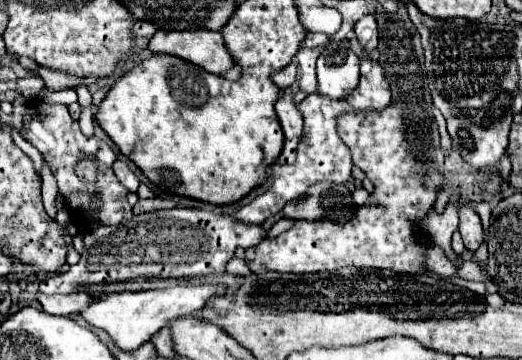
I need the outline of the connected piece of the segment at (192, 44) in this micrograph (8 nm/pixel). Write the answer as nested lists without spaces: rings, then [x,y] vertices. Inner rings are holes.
[[[210,29],[156,31],[148,43],[148,51],[180,57],[216,75],[228,71],[234,65],[222,35]]]

